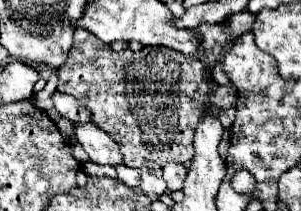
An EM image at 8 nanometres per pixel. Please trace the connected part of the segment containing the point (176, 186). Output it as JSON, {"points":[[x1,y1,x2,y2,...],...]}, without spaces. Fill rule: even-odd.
{"points":[[169,163,169,165,163,167,163,179,167,181,169,191,179,191,183,187,185,177,187,177,187,167,185,165]]}

